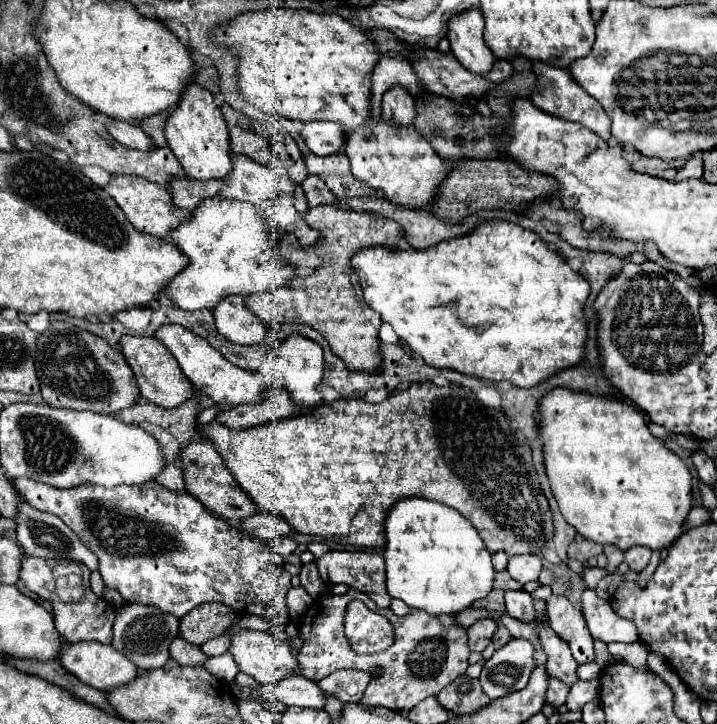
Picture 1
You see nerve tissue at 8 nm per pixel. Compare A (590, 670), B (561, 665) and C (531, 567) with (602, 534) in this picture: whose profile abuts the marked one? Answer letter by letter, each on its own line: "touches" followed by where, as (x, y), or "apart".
A: apart
B: apart
C: apart

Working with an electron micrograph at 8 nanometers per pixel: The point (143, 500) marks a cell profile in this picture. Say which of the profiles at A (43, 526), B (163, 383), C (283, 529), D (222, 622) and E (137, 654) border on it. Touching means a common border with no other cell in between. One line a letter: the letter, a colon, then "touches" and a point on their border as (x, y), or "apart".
A: touches (65, 525)
B: apart
C: touches (256, 538)
D: touches (210, 602)
E: touches (154, 607)

